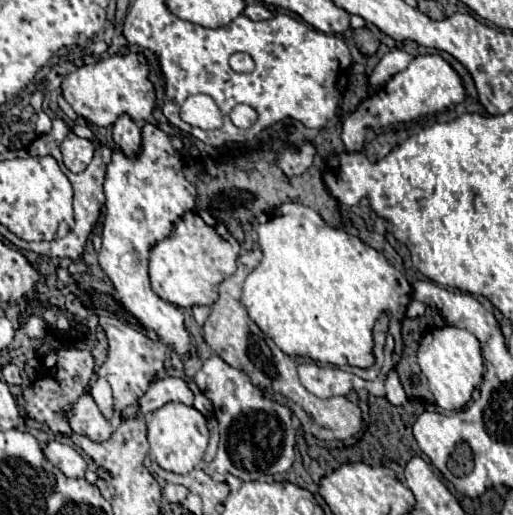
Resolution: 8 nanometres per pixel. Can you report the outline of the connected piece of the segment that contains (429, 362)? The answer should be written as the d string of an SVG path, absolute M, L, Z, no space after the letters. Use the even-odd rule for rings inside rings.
M441 327L427 330L417 351L417 363L421 373L429 381L429 391L435 397L435 403L445 411L455 411L465 407L471 399L471 393L483 381L485 370L479 341L473 333L455 327Z

